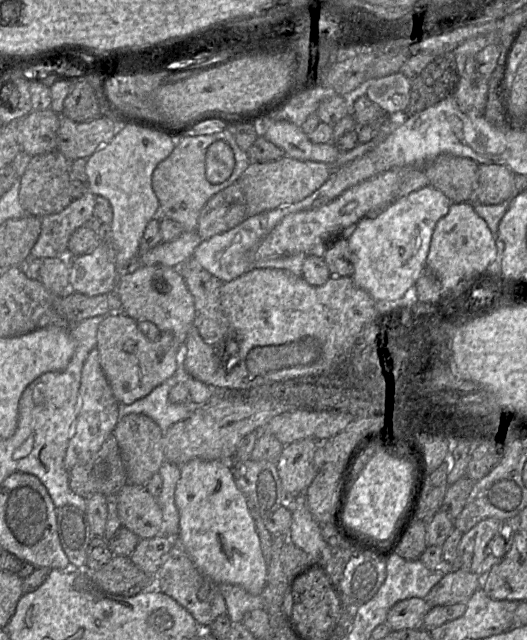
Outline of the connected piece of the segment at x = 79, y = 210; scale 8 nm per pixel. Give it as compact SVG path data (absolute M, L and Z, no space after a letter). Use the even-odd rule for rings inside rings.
M87 191L59 213L41 218L41 232L29 258L66 257L73 232L93 215L95 195Z

